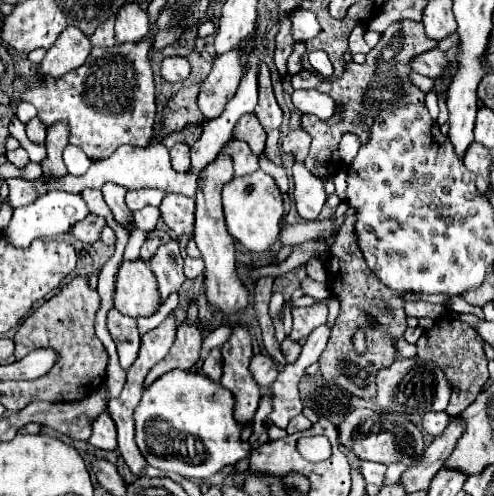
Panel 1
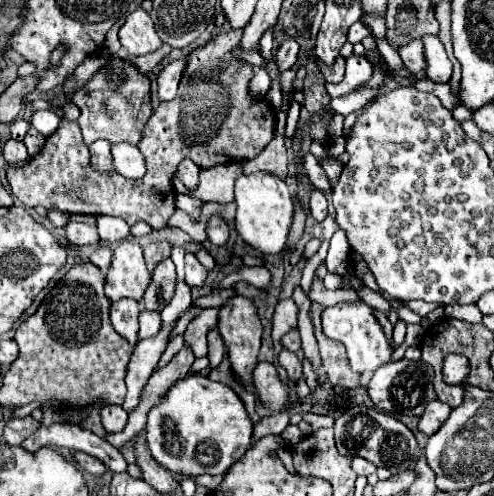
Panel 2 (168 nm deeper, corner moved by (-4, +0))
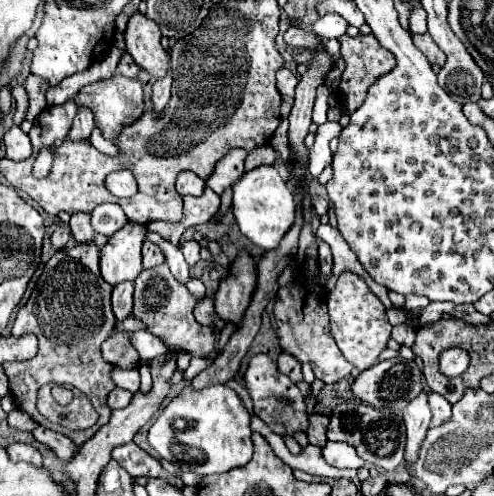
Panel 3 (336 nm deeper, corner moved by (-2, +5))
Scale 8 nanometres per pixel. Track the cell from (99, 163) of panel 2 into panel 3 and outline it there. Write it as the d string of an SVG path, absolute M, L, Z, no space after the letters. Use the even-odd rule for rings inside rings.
M79 107L77 117L73 121L73 127L69 131L69 139L71 141L89 141L91 139L91 133L93 133L93 127L95 127L93 113L89 109Z

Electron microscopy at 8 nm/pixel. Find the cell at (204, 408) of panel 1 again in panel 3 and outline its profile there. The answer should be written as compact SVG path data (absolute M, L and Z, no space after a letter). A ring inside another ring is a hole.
M189 385L175 397L171 403L159 413L155 423L151 425L147 433L149 445L167 461L183 465L183 471L193 471L201 477L205 475L215 475L215 473L225 473L233 467L245 465L251 459L253 445L251 445L251 415L243 407L241 399L237 393L227 387L227 385L211 385L205 387L203 391L195 391Z

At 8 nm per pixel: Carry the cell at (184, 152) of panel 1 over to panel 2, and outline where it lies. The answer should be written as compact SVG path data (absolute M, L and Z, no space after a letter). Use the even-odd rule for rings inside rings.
M183 160L179 164L179 170L175 172L175 178L181 180L189 192L193 192L197 190L197 182L199 182L199 168L191 160Z

